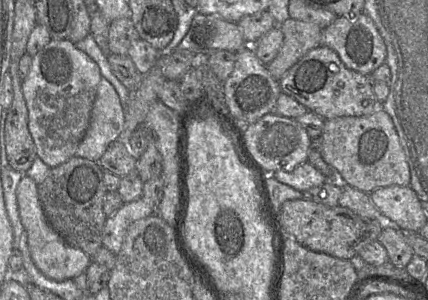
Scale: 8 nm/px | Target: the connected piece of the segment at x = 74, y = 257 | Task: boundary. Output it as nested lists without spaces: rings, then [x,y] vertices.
[[[24,176],[16,189],[19,215],[27,233],[31,258],[39,271],[55,281],[73,279],[84,272],[92,258],[82,250],[70,246],[48,223],[38,197],[38,184],[30,177]]]

